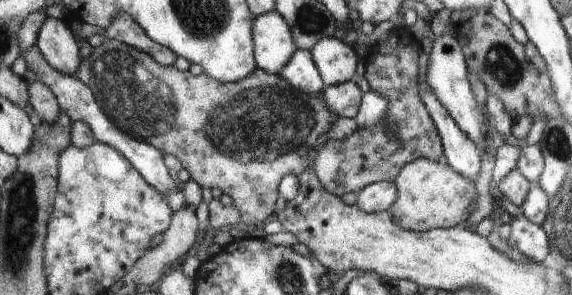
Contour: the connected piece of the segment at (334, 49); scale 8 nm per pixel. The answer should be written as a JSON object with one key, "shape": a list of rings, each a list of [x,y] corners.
{"shape":[[[323,38],[310,53],[313,61],[317,63],[317,69],[321,71],[325,88],[336,83],[344,84],[356,73],[359,62],[356,61],[352,47],[348,47],[344,40]]]}

